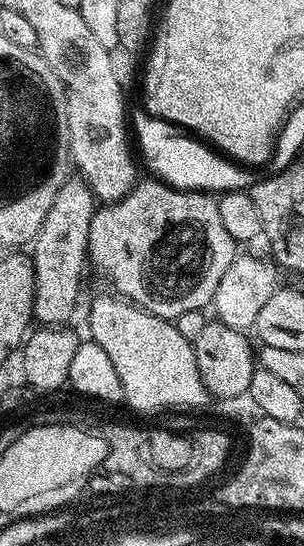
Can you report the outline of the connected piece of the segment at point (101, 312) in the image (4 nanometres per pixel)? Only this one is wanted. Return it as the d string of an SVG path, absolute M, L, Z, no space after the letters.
M111 292L108 293L99 295L91 304L89 310L90 337L110 357L111 364L114 365L115 372L119 375L122 401L145 414L160 411L161 406L173 410L204 409L207 406L205 404L210 402L211 395L199 374L192 341L185 338L170 319L155 317L140 307L134 306L128 299Z

